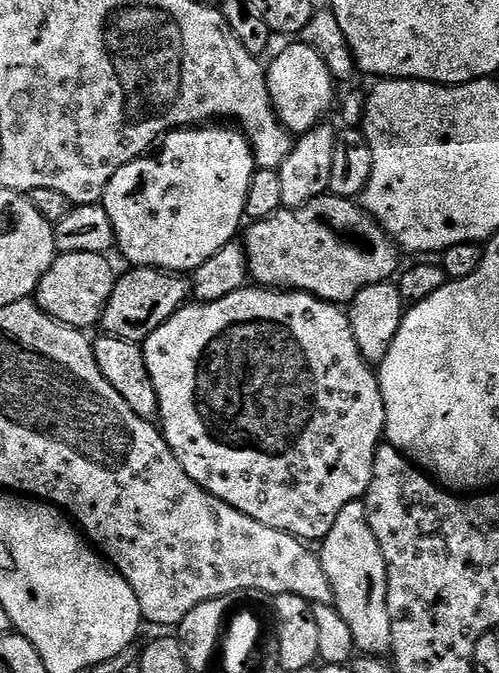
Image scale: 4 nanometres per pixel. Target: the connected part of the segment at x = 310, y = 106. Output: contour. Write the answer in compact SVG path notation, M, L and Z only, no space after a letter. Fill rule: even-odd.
M292 42L289 48L284 48L269 63L266 68L270 100L284 128L293 137L306 134L325 119L328 111L333 111L337 99L337 81L333 80L330 70L326 70L326 62L310 50L303 42ZM332 99L333 104L332 104Z

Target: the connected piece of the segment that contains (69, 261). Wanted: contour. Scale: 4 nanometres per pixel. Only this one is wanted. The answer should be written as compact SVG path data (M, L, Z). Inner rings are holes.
M61 252L56 260L46 270L42 282L36 288L34 299L36 304L49 316L58 322L62 322L71 328L89 330L96 328L104 313L104 304L110 298L110 294L116 285L117 269L112 269L112 264L105 254L82 254L81 252Z

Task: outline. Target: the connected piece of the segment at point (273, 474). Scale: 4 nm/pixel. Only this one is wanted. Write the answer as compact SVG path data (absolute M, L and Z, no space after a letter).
M245 286L238 289L234 294L226 294L226 298L218 298L209 304L192 302L180 308L169 320L162 322L162 326L158 326L158 330L154 330L154 334L150 334L150 338L144 340L142 347L146 358L146 370L150 370L150 382L154 382L154 390L158 394L158 406L160 407L158 427L164 434L164 440L170 446L174 458L178 458L178 466L182 466L182 470L186 470L186 474L190 474L190 478L194 478L194 482L198 482L198 486L202 486L202 490L214 494L214 498L234 506L234 510L254 518L254 522L262 522L262 526L270 526L274 530L285 532L305 542L313 542L312 540L320 542L323 541L326 534L330 534L330 526L334 526L334 518L338 518L338 510L342 510L342 506L350 506L350 502L363 500L368 493L368 487L374 474L374 454L380 449L381 443L385 439L384 427L388 419L386 418L386 406L382 398L377 369L369 364L366 358L362 358L362 354L358 350L358 342L354 342L354 330L348 321L348 313L341 305L332 304L328 300L320 300L308 292L289 292L259 286Z

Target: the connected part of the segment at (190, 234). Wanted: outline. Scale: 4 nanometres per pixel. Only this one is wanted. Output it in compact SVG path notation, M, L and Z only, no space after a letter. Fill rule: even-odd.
M232 126L173 130L163 137L159 148L157 156L145 154L122 166L122 170L110 178L102 203L106 214L110 214L110 222L114 222L116 248L129 260L129 265L191 274L202 266L202 262L214 258L222 246L237 239L246 220L246 194L250 194L250 182L256 173L256 155L243 132Z

